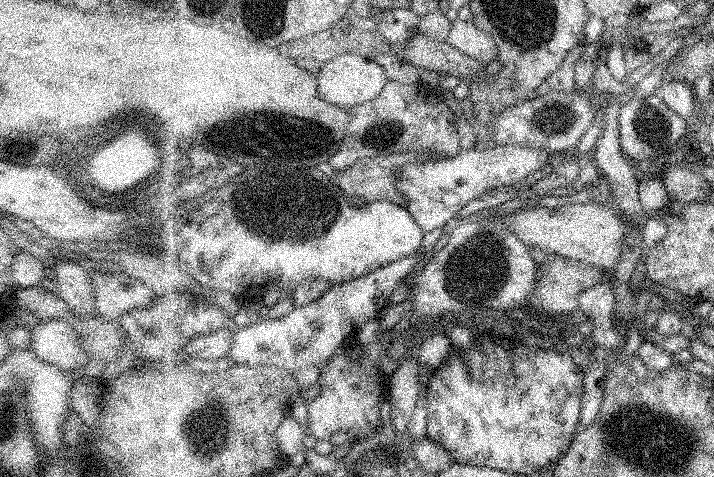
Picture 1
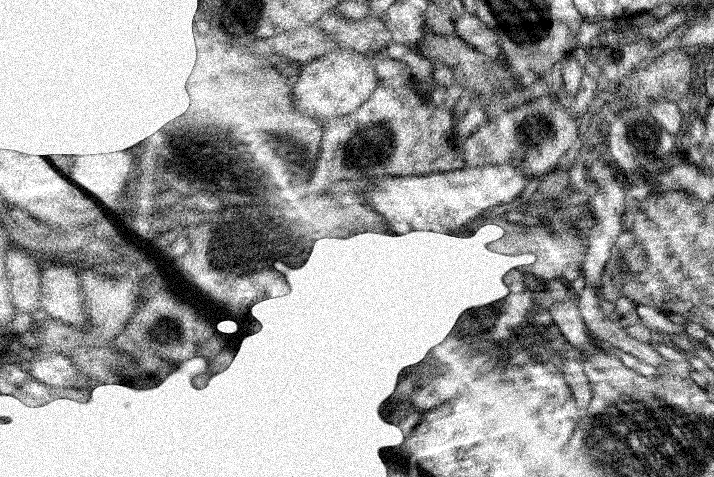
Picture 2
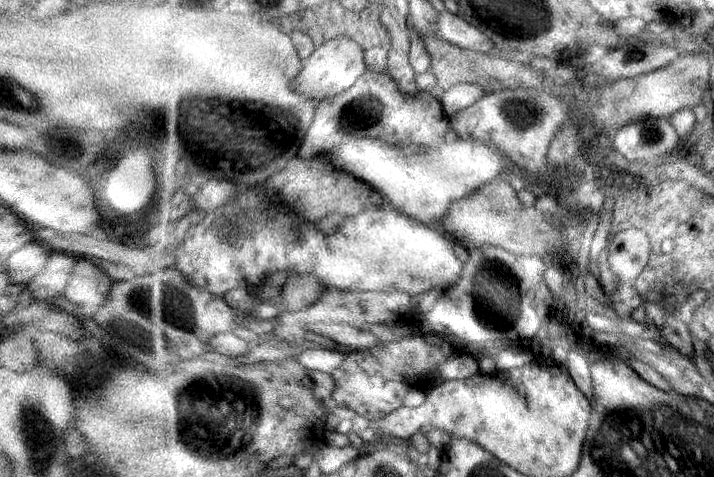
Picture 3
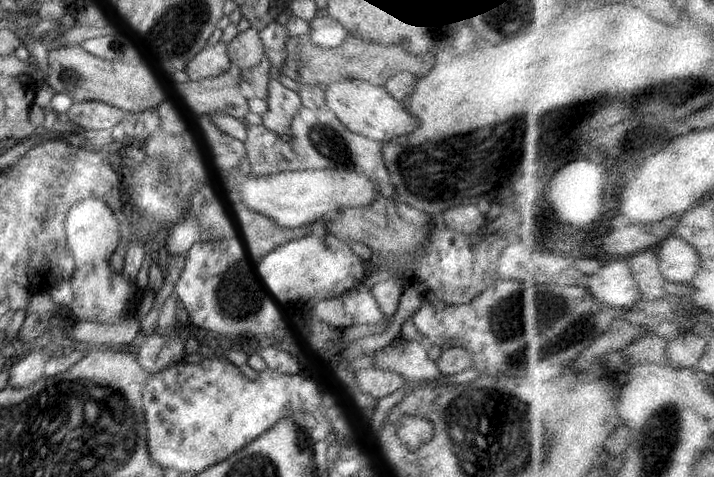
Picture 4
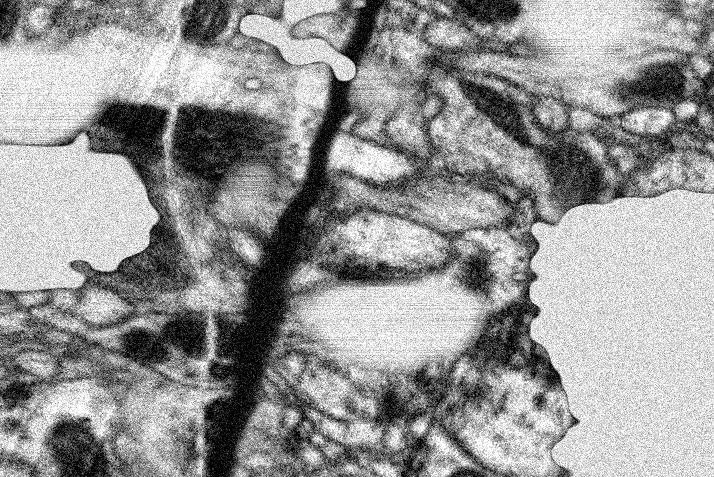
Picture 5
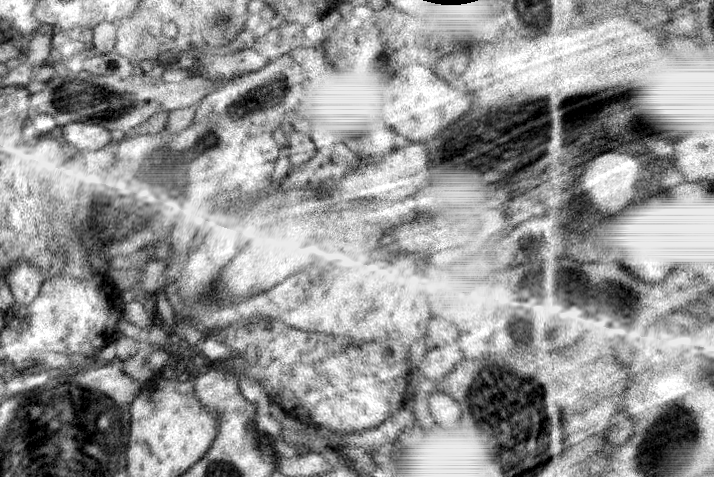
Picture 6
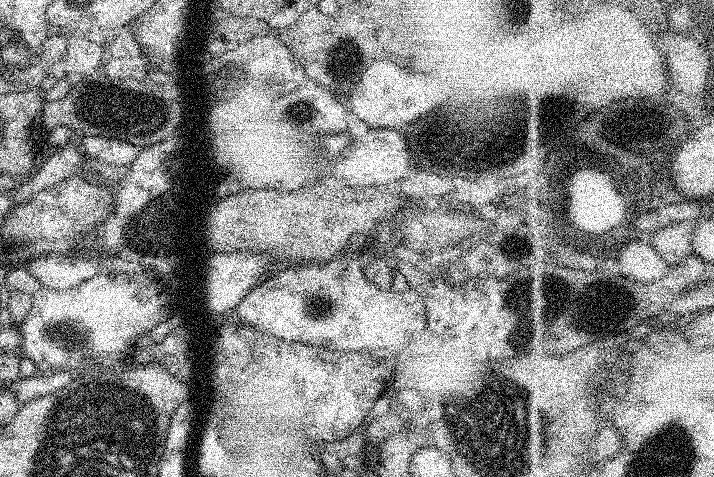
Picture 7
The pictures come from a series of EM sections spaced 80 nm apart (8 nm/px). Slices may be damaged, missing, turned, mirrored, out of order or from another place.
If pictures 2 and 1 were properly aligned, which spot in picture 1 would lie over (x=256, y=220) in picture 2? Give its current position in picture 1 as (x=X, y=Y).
(x=277, y=180)

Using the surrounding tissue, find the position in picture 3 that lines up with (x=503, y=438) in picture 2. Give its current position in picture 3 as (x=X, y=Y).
(x=505, y=420)

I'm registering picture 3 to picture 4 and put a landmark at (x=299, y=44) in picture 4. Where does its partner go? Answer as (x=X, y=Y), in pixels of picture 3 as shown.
(x=374, y=10)

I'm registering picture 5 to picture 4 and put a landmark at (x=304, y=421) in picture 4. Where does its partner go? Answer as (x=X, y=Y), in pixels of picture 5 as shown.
(x=415, y=439)

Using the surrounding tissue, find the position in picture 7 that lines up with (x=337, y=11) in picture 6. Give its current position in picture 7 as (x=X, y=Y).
(x=296, y=3)

